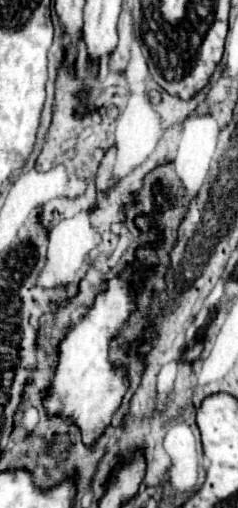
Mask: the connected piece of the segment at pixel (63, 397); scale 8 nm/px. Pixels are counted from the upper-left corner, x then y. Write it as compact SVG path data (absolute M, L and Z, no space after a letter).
M147 245L137 251L137 261L127 267L119 277L107 283L107 289L97 295L95 305L85 313L81 323L73 325L67 337L59 343L59 365L53 377L53 385L49 397L45 399L45 407L49 413L65 415L77 423L83 431L83 441L93 443L109 425L111 415L121 405L121 397L127 391L127 377L121 369L115 369L107 359L109 339L121 331L121 325L135 309L131 283L139 281L139 269L151 269L157 265L157 247Z

